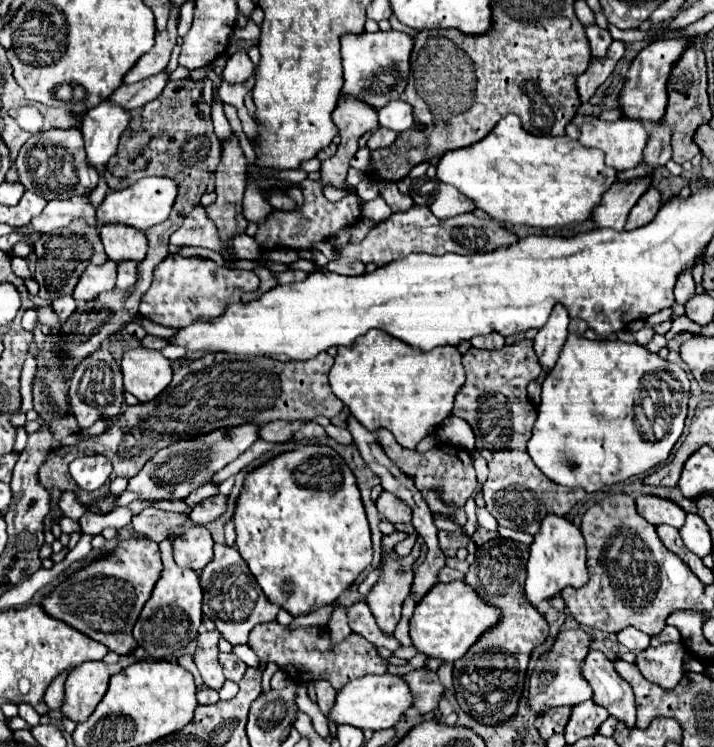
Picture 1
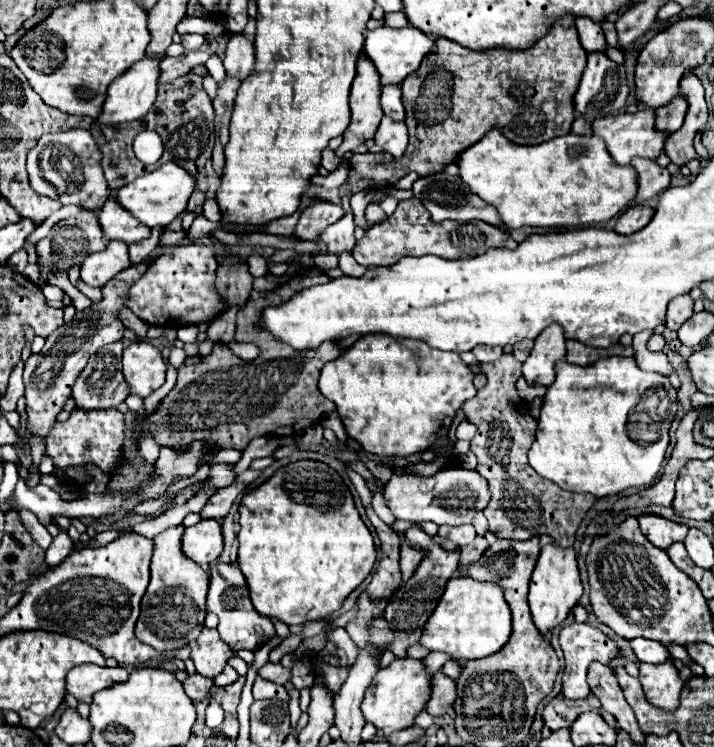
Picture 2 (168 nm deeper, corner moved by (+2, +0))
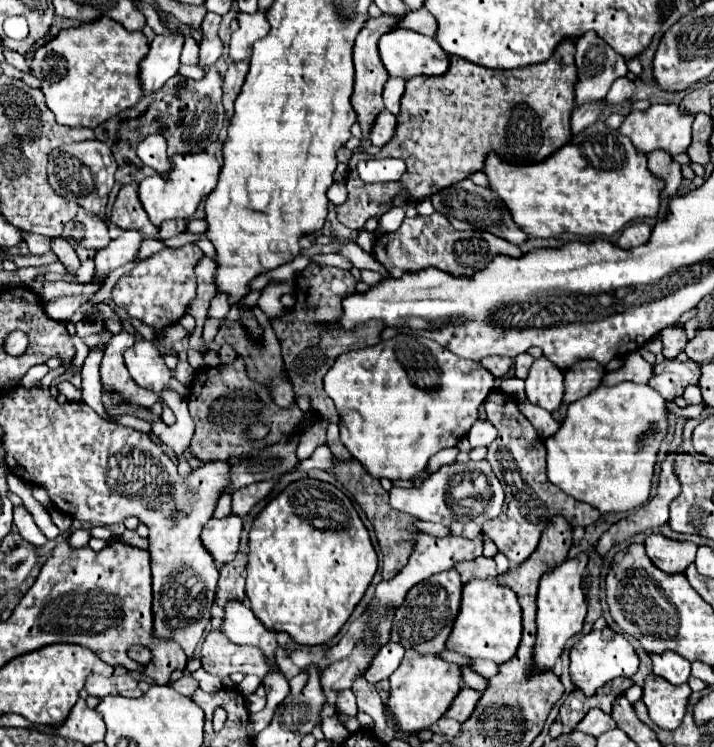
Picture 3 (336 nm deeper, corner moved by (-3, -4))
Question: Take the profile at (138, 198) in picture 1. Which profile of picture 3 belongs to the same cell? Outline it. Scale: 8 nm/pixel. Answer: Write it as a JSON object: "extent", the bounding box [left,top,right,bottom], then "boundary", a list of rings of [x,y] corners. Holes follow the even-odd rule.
{"extent":[139,152,221,226],"boundary":[[[195,152],[195,154],[175,154],[171,158],[171,170],[167,174],[167,180],[161,174],[153,174],[145,178],[139,184],[139,198],[141,204],[149,216],[149,220],[159,226],[163,220],[173,218],[191,218],[199,206],[199,202],[215,188],[217,174],[221,170],[217,158],[207,152]]]}

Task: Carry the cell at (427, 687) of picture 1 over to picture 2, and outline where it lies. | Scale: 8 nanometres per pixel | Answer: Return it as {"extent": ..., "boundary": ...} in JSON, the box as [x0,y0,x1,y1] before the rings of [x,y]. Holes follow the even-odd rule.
{"extent":[426,672,456,716],"boundary":[[[434,672],[430,678],[430,700],[426,704],[426,712],[432,716],[442,716],[448,706],[456,700],[456,684],[442,672]]]}

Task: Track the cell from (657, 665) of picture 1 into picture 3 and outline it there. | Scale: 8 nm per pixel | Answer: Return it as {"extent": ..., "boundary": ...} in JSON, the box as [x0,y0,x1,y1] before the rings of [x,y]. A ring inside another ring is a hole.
{"extent":[643,674,691,730],"boundary":[[[651,674],[643,686],[643,702],[649,708],[651,720],[665,730],[675,730],[683,716],[691,688],[687,684],[673,686],[667,680]]]}

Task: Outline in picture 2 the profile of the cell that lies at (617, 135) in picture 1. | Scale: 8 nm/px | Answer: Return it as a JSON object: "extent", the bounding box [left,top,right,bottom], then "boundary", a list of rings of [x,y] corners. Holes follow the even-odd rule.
{"extent":[592,108,666,166],"boundary":[[[650,108],[638,110],[634,114],[622,112],[616,116],[598,118],[592,122],[592,132],[606,142],[606,150],[610,152],[612,160],[618,166],[630,164],[632,158],[646,158],[646,160],[656,158],[664,150],[664,140],[666,140],[664,134],[654,130],[654,110],[650,110]]]}

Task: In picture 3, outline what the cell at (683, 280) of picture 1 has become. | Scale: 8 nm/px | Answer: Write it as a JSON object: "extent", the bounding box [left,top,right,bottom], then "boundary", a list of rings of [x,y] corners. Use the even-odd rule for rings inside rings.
{"extent":[661,326,687,360],"boundary":[[[669,326],[669,328],[665,328],[663,332],[661,332],[661,340],[663,340],[663,358],[667,358],[667,360],[675,360],[677,358],[677,354],[685,348],[685,344],[687,344],[687,338],[685,338],[685,332],[681,330],[681,328],[673,328],[673,326]]]}

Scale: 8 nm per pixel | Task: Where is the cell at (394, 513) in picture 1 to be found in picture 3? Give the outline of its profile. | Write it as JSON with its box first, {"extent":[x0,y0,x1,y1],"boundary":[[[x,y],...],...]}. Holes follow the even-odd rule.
{"extent":[389,462,505,526],"boundary":[[[453,462],[441,466],[435,474],[427,476],[417,488],[391,488],[389,504],[391,508],[411,514],[419,520],[439,522],[443,526],[451,526],[453,522],[477,522],[483,524],[487,518],[495,518],[501,514],[501,506],[505,500],[503,486],[499,478],[491,472],[491,466],[483,462]]]}

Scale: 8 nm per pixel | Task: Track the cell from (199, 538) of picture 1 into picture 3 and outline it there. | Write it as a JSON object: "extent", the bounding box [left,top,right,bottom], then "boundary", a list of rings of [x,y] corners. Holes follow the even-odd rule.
{"extent":[203,514,243,568],"boundary":[[[235,514],[225,516],[221,520],[211,518],[203,528],[203,544],[215,558],[215,564],[221,568],[231,562],[239,550],[239,536],[243,530],[243,520]]]}

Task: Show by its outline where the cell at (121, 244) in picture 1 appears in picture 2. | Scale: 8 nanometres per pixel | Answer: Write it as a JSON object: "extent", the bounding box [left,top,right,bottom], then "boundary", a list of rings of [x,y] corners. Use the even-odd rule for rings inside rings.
{"extent":[98,200,150,244],"boundary":[[[108,200],[102,206],[98,218],[106,240],[122,240],[124,244],[136,244],[150,236],[150,228],[134,220],[134,216],[130,216],[116,200]]]}

